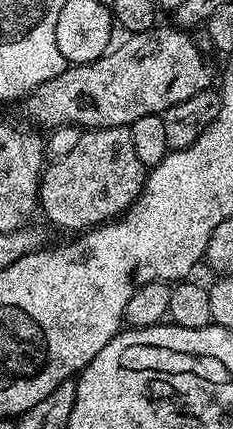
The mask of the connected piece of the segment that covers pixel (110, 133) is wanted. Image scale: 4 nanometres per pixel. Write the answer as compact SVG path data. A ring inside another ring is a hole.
M100 127L82 131L80 141L68 153L57 156L38 183L38 205L58 227L70 233L117 219L138 200L148 169L136 157L129 127Z

